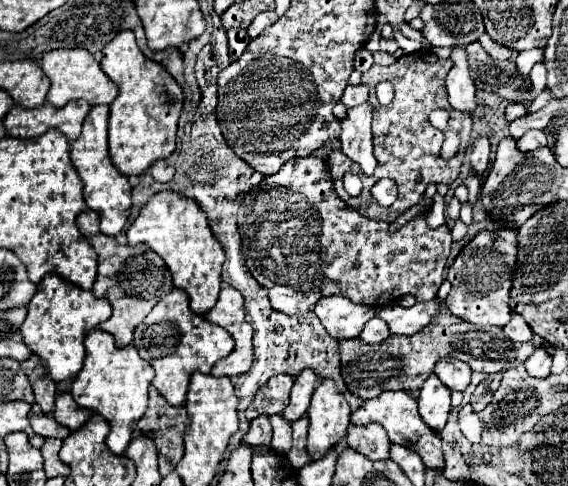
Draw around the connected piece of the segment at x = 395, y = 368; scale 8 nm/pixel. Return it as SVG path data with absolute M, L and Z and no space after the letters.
M447 305L433 317L432 322L415 335L391 335L391 349L367 349L367 343L355 339L355 349L339 349L341 353L341 373L347 389L359 399L379 397L383 391L407 391L415 399L419 397L421 381L433 375L435 365L443 357L465 361L473 371L497 373L515 367L519 361L525 361L535 349L545 347L547 343L513 343L503 337L501 327L479 329L471 323L458 321L449 313Z

